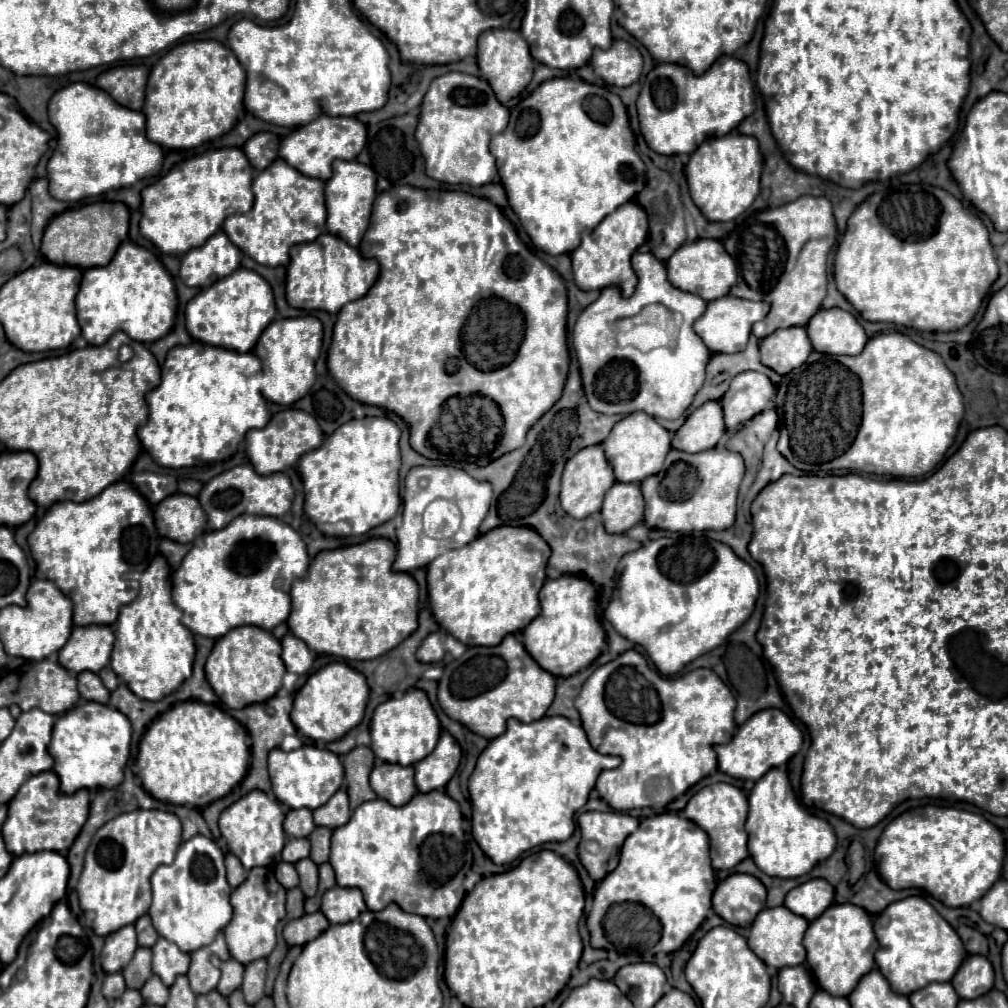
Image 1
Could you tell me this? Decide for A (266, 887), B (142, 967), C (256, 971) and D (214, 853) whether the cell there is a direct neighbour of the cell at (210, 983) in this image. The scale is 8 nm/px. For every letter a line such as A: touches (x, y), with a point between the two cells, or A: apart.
A: touches (226, 944)
B: apart
C: apart
D: touches (206, 944)

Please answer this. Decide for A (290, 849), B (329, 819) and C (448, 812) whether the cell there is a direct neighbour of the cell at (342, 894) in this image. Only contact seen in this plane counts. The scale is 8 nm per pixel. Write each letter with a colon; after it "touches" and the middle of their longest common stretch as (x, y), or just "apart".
A: apart
B: apart
C: touches (356, 888)

